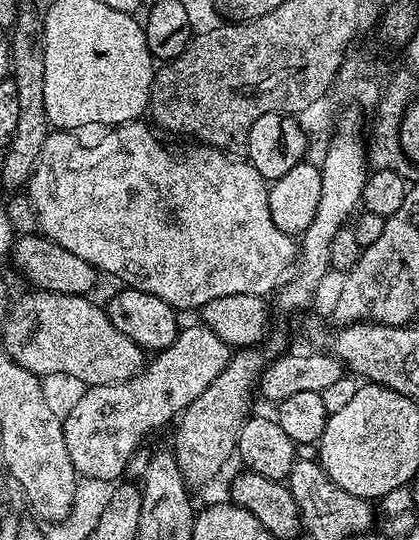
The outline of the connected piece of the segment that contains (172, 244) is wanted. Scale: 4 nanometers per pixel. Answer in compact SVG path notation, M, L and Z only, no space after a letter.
M131 122L117 126L89 124L83 128L54 130L49 133L28 183L28 195L32 206L36 206L41 235L64 246L64 250L72 250L76 258L84 258L84 262L105 275L107 272L108 275L123 280L121 283L125 287L144 290L144 294L156 294L156 298L164 298L164 302L168 302L176 310L201 310L208 302L212 302L212 298L228 298L228 294L269 297L269 292L271 291L271 295L281 285L295 263L296 240L295 237L284 234L284 230L276 230L276 222L272 222L272 214L268 210L268 181L250 165L249 159L237 160L237 155L222 152L219 148L190 146L194 148L188 149L186 156L182 152L169 152L162 145L163 137L149 123L142 123Z

